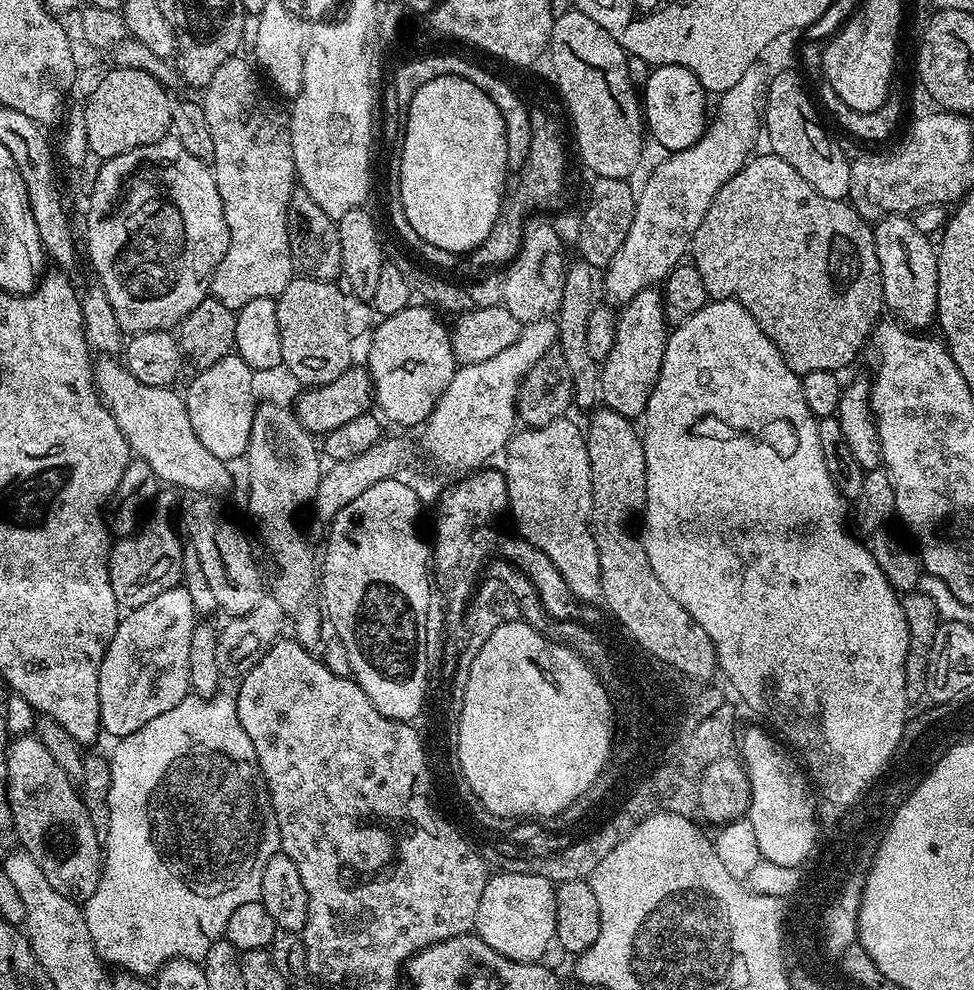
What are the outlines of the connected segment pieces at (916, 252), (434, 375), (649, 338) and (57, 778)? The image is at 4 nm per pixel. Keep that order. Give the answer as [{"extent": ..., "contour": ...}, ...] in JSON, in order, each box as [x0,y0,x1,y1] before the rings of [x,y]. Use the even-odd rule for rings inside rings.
[{"extent":[872,214,938,330],"contour":[[[908,214],[884,216],[875,221],[872,233],[878,254],[878,266],[882,274],[882,290],[887,311],[899,323],[913,329],[924,330],[928,323],[936,320],[936,303],[938,302],[938,262],[936,261],[937,249],[928,241],[928,236],[912,221]]]},{"extent":[366,307,458,428],"contour":[[[416,307],[403,308],[398,310],[398,314],[385,316],[379,321],[380,325],[373,330],[372,341],[368,344],[368,361],[366,361],[368,376],[372,379],[375,407],[377,409],[380,407],[384,411],[385,421],[386,419],[393,420],[404,428],[424,424],[458,369],[456,355],[452,349],[449,325],[443,324],[439,320],[441,317],[431,307]]]},{"extent":[600,287,670,418],"contour":[[[655,287],[642,289],[628,303],[619,309],[616,317],[616,333],[614,334],[614,346],[610,346],[610,354],[600,364],[600,391],[603,403],[613,408],[620,415],[629,418],[643,417],[650,394],[660,377],[662,370],[662,358],[666,354],[670,325],[664,317],[664,297]]]},{"extent":[8,735,102,902],"contour":[[[17,735],[8,745],[8,808],[12,812],[11,827],[16,828],[19,847],[24,848],[38,862],[42,874],[66,898],[86,902],[98,890],[102,871],[102,843],[91,829],[90,817],[77,785],[68,777],[66,770],[54,762],[46,746],[35,735]]]}]

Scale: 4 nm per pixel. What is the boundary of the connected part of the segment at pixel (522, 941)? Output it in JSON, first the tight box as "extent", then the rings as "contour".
{"extent":[474,870,556,964],"contour":[[[503,870],[497,876],[496,873],[489,875],[486,890],[482,890],[482,902],[478,902],[474,932],[482,938],[482,942],[486,942],[486,946],[498,950],[498,954],[506,958],[527,964],[543,961],[544,951],[554,944],[556,935],[556,888],[554,884],[536,873],[514,873]]]}

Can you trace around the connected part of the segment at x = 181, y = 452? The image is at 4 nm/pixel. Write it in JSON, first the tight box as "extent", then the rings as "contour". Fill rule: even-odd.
{"extent":[92,355,229,494],"contour":[[[101,355],[95,361],[92,381],[100,399],[114,414],[114,422],[118,422],[129,449],[150,465],[157,481],[185,488],[188,494],[221,494],[227,490],[229,465],[198,442],[194,426],[190,426],[186,402],[179,391],[175,392],[175,387],[143,385],[111,355]]]}

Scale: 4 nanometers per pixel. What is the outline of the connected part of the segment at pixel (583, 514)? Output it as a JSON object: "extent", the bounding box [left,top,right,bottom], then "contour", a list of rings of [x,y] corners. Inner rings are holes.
{"extent":[502,418,602,602],"contour":[[[561,418],[550,422],[541,428],[525,427],[524,432],[517,431],[509,440],[506,451],[503,453],[502,471],[505,476],[505,482],[508,484],[508,507],[510,516],[516,519],[515,531],[519,533],[523,539],[529,540],[538,550],[542,550],[542,554],[546,554],[546,558],[550,558],[550,562],[554,562],[554,566],[558,566],[558,574],[562,574],[562,578],[566,578],[566,586],[570,586],[570,590],[574,590],[574,594],[580,600],[596,602],[601,599],[600,591],[602,590],[602,578],[600,577],[600,567],[598,566],[598,550],[596,549],[596,539],[592,536],[590,521],[592,519],[592,502],[591,502],[591,466],[588,457],[588,441],[585,433],[569,418]]]}

